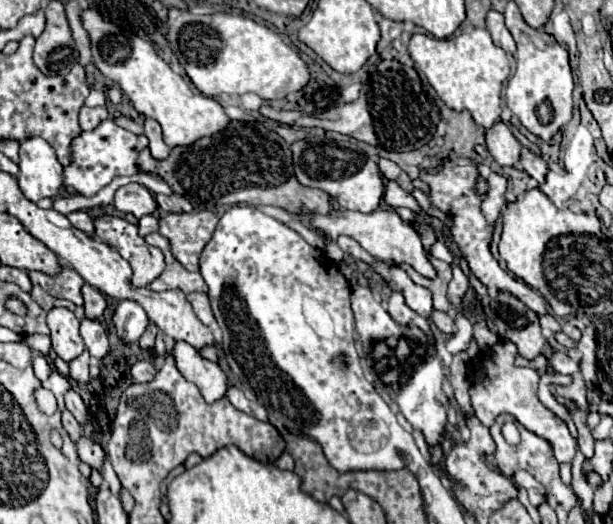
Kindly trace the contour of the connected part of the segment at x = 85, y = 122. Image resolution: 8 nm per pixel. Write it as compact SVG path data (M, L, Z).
M84 106L80 110L80 126L82 126L82 130L94 130L106 118L108 118L106 108L88 108L88 106Z

